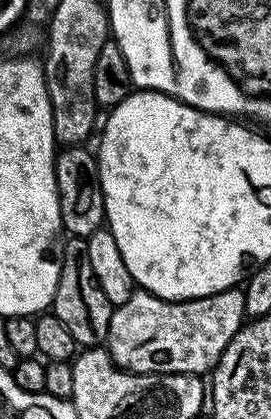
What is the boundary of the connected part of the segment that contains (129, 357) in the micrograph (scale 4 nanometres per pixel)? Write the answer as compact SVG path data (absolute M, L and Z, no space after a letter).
M242 288L226 289L220 293L214 293L208 297L195 297L191 301L166 301L163 297L158 297L146 291L136 291L132 297L125 299L125 303L114 306L111 310L111 318L109 319L109 331L105 348L111 356L111 364L116 365L119 369L125 369L129 373L190 373L192 375L200 375L209 373L214 370L216 363L221 359L221 355L225 351L225 347L229 347L229 343L233 339L233 335L237 335L237 331L245 323L245 295Z

